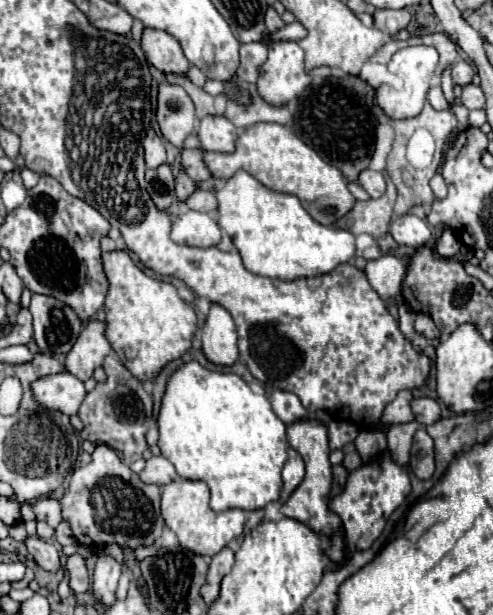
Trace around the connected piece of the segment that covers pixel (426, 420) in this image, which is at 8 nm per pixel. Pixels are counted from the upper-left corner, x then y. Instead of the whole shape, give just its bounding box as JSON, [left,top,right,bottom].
[412,398,442,424]

